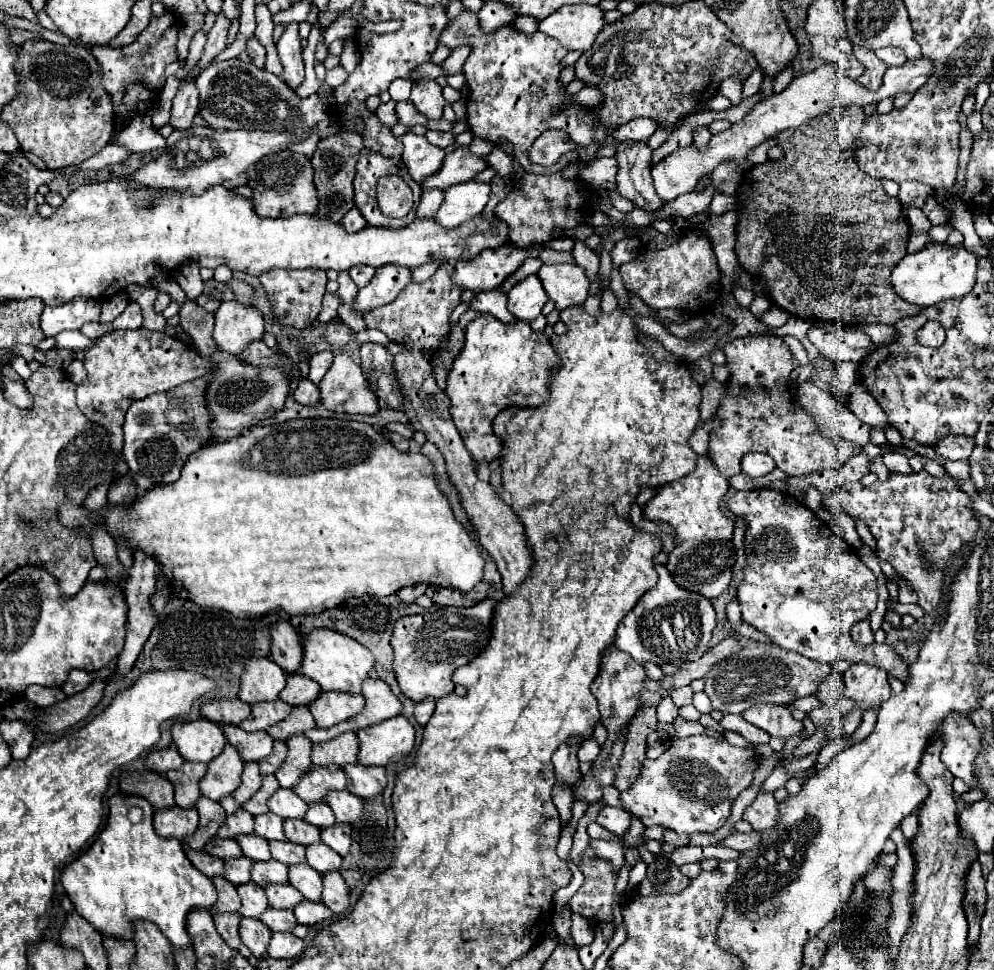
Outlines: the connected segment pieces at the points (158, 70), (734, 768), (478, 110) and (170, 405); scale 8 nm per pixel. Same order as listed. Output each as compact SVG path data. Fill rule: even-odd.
M164 12L162 16L152 16L146 30L128 46L94 46L90 52L100 64L102 84L108 94L112 94L116 126L130 124L132 114L138 108L138 102L154 102L164 88L164 70L168 64L176 62L176 34L182 26L182 20L174 12Z
M698 734L698 736L688 736L682 740L676 740L670 744L670 748L656 760L644 760L642 764L642 772L636 778L636 782L620 792L620 806L634 814L644 826L664 826L664 828L672 828L676 832L716 832L718 828L724 826L724 822L730 816L730 808L732 808L732 800L752 784L752 774L754 768L758 766L756 762L756 754L754 750L746 750L746 748L736 748L730 746L726 740L718 740L718 738L710 738L706 734Z
M464 12L450 22L442 36L440 44L446 44L448 48L456 48L462 44L474 44L474 50L470 52L468 60L464 62L464 74L466 74L466 84L470 88L468 94L468 124L472 134L482 136L498 144L500 138L506 138L514 144L514 154L516 160L524 166L526 172L532 174L556 174L564 170L568 164L576 162L578 152L568 152L564 154L554 166L542 168L536 166L528 158L530 144L550 128L560 128L568 132L568 136L578 144L578 146L588 146L590 142L602 142L604 146L612 142L612 136L606 134L604 128L594 124L594 118L590 116L588 108L584 106L568 106L560 110L558 106L566 102L564 88L558 82L560 74L560 60L568 52L558 40L534 32L534 34L522 34L510 26L504 26L492 34L486 34L478 28L478 16L472 12Z
M198 378L170 392L152 394L128 408L124 422L124 460L140 492L156 484L176 482L184 460L212 440L208 428L210 416L204 404L206 386L208 378Z

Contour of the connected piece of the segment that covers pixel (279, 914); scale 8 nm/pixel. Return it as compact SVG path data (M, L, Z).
M268 908L260 920L272 930L272 932L292 932L292 928L298 924L292 910L274 910Z

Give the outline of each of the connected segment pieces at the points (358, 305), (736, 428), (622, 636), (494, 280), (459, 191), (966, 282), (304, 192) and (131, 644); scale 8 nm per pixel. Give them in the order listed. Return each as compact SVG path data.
M384 266L378 268L374 278L370 280L368 286L364 286L358 292L358 298L354 302L354 308L364 314L366 310L390 304L396 300L396 296L412 282L412 272L410 268L400 268L400 266Z
M744 336L728 342L722 350L726 355L730 380L726 384L724 398L720 400L720 406L714 414L714 418L718 418L720 424L716 426L716 430L710 432L708 458L712 460L712 464L716 464L716 468L722 472L724 478L730 478L740 472L740 460L748 452L770 454L776 466L784 470L788 476L802 476L802 474L810 474L810 472L824 470L824 468L836 470L848 458L852 458L854 454L862 450L862 446L858 446L856 442L848 442L848 440L838 440L838 446L836 446L830 438L826 438L816 428L816 424L812 424L812 418L808 416L808 412L804 412L800 404L796 404L798 384L790 380L790 374L798 366L798 360L794 358L794 354L790 352L790 348L780 336Z
M654 564L654 570L658 572L658 582L618 624L616 646L628 652L638 664L654 662L656 666L682 666L684 662L698 660L708 650L708 642L716 626L716 612L704 596L678 588L662 564Z
M504 244L494 250L484 250L476 260L456 264L452 280L464 290L484 292L498 288L510 274L514 274L526 258L537 258L541 249L534 249L528 257L526 250L520 250L512 244Z
M476 180L456 184L444 192L444 202L436 212L436 222L444 228L456 228L466 220L478 216L490 194L490 184L482 184Z
M926 244L920 252L908 254L900 260L900 264L892 270L890 282L902 300L920 308L930 308L942 300L960 298L972 292L976 282L976 256L964 246L948 248L946 244Z
M282 150L272 156L264 156L264 160L256 162L248 170L248 186L254 196L252 208L260 218L286 218L294 214L314 214L318 208L316 188L314 188L314 170L306 156L296 154L292 150Z
M136 552L134 554L134 566L130 568L130 578L124 584L124 598L126 598L126 606L128 606L128 620L126 620L126 642L124 648L118 656L118 674L124 676L132 670L132 664L136 662L144 642L150 636L152 626L156 624L156 614L154 608L150 604L150 596L156 590L156 562L152 558L148 558L144 552Z

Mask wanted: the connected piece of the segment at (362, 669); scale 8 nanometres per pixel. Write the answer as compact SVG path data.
M318 628L318 630L312 630L310 634L304 634L302 648L304 648L302 672L314 682L318 682L322 690L360 694L362 680L374 668L374 656L368 652L368 648L364 648L360 642L340 632L332 632L330 628Z

